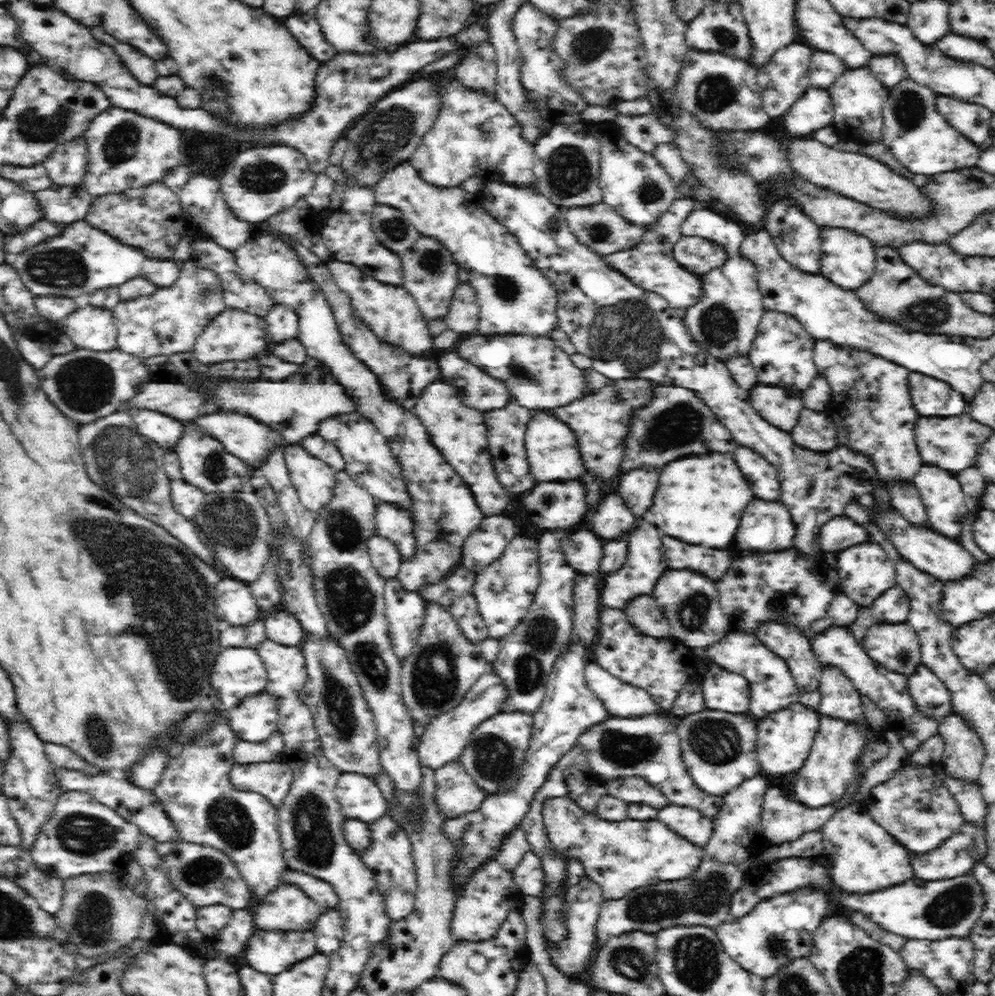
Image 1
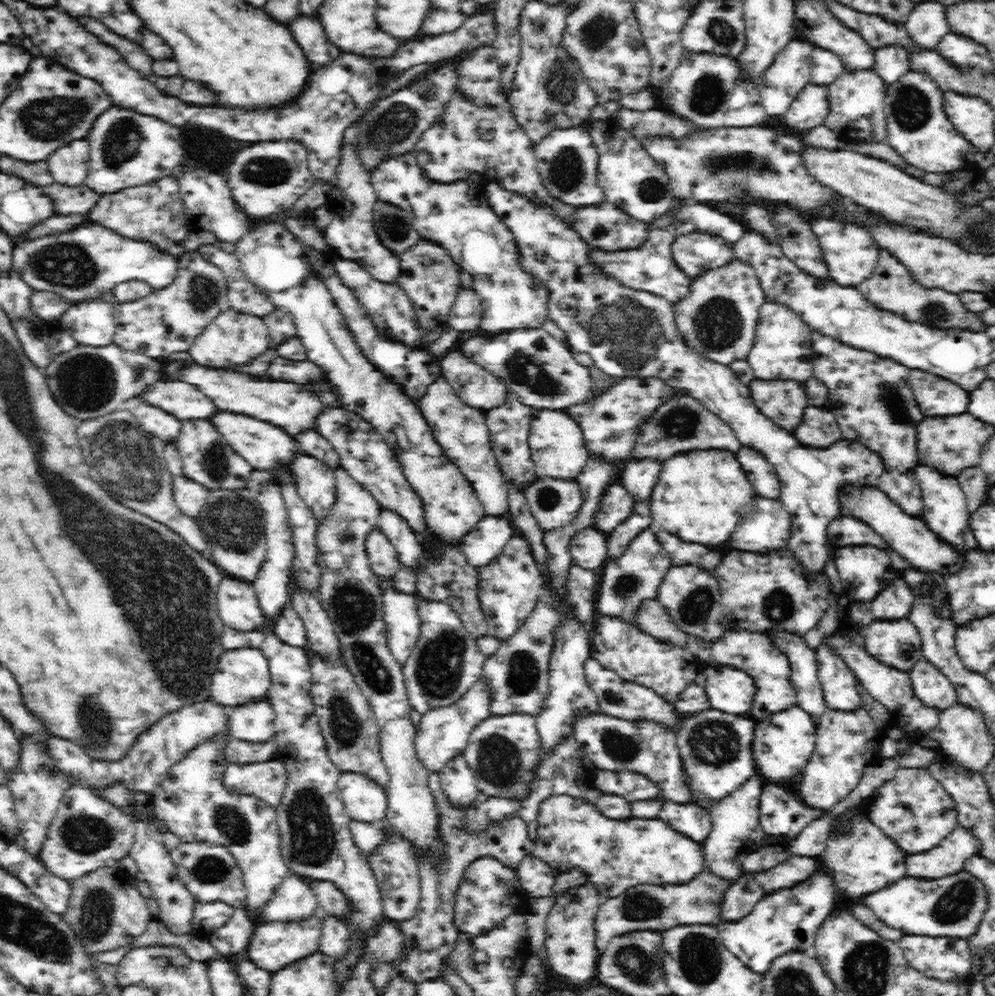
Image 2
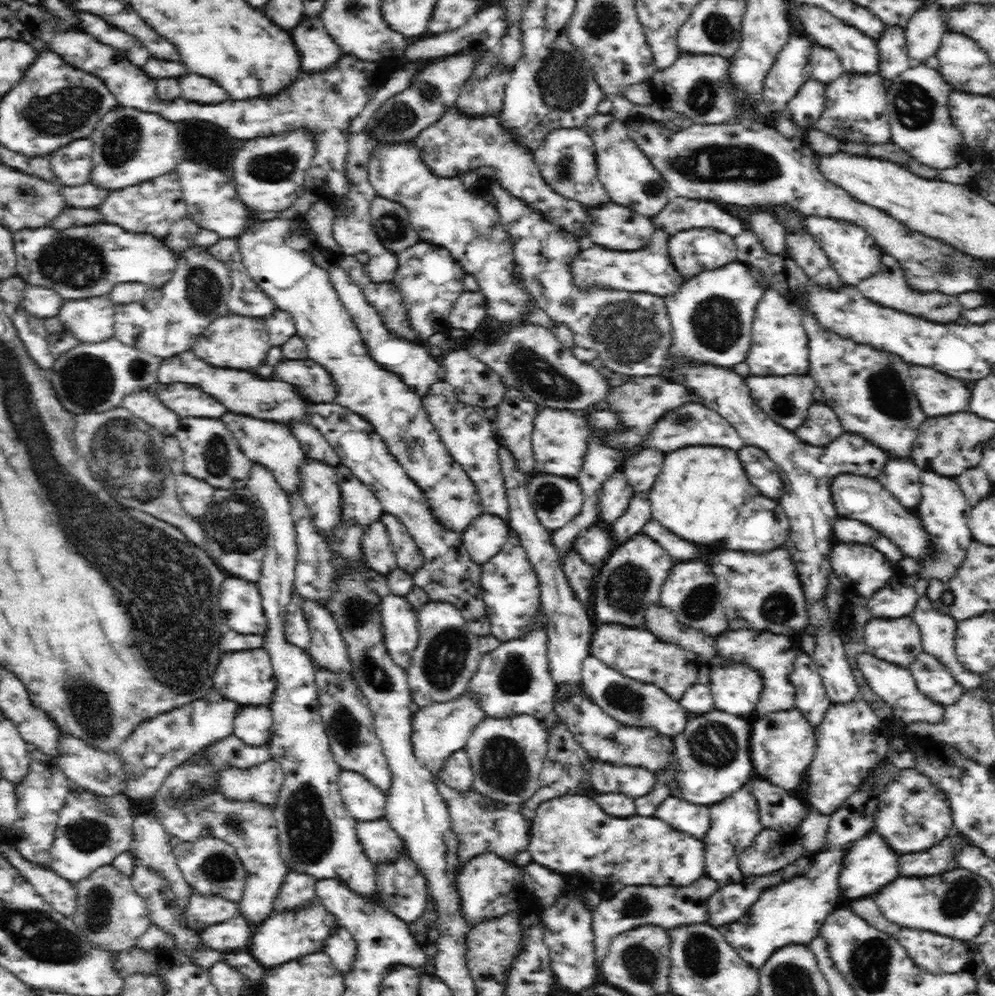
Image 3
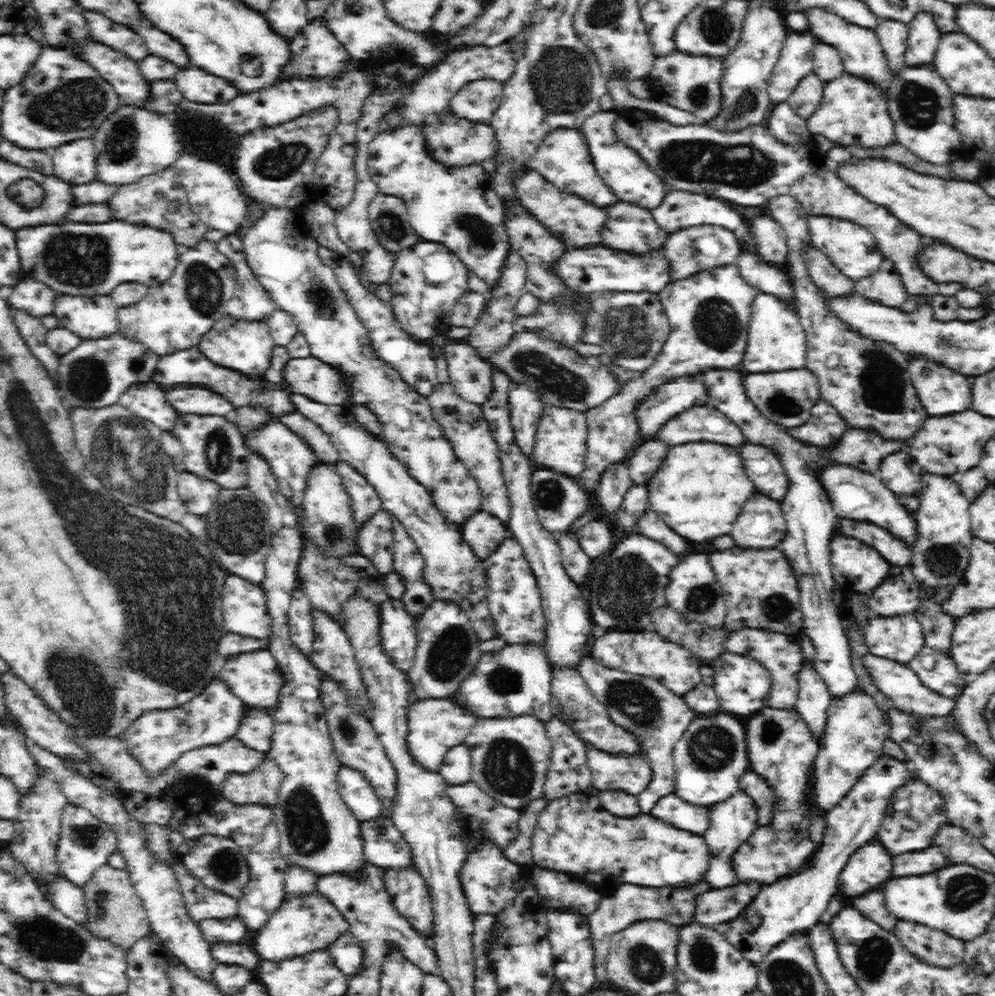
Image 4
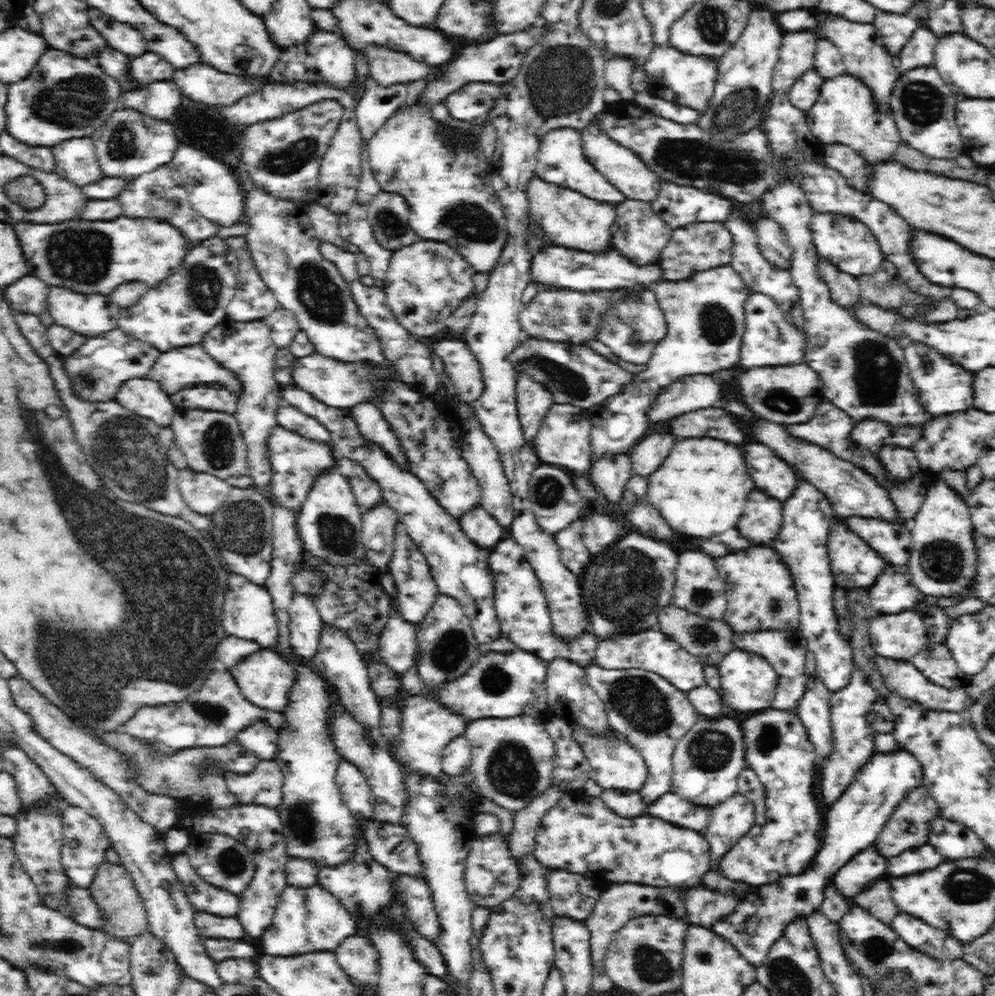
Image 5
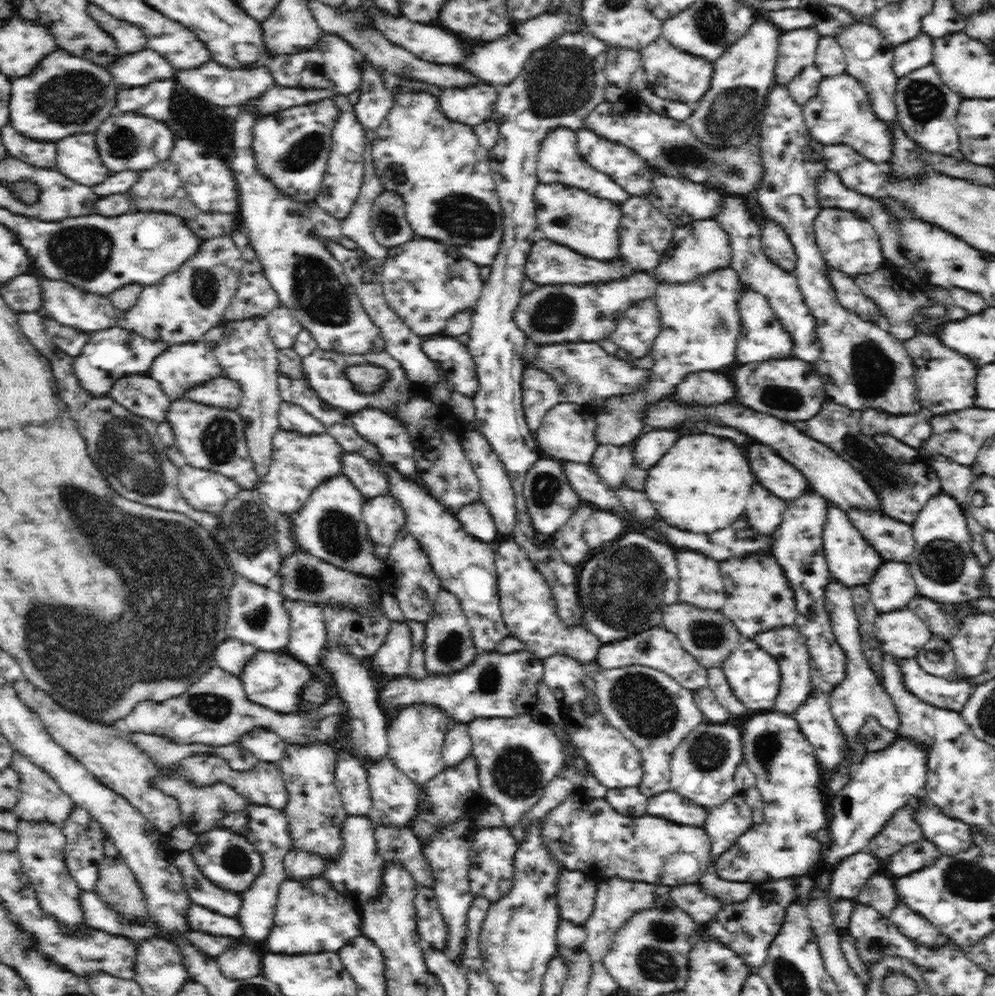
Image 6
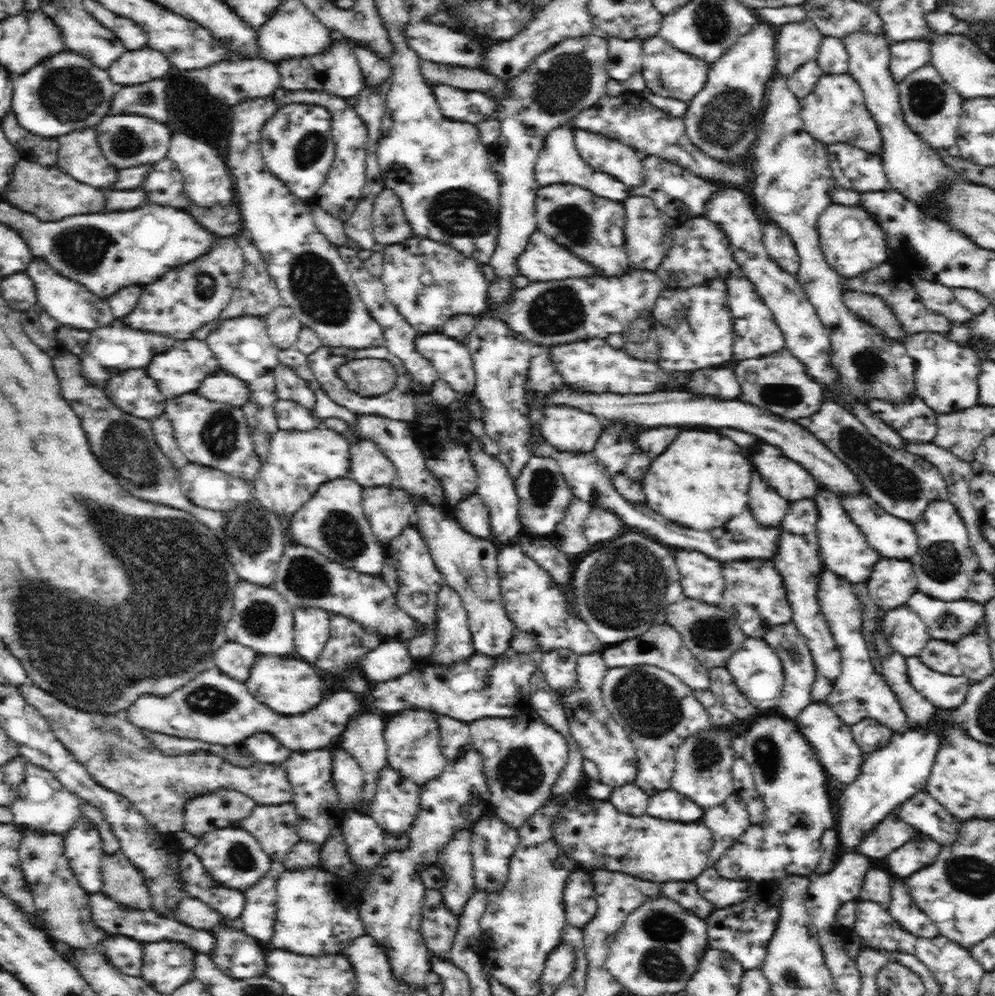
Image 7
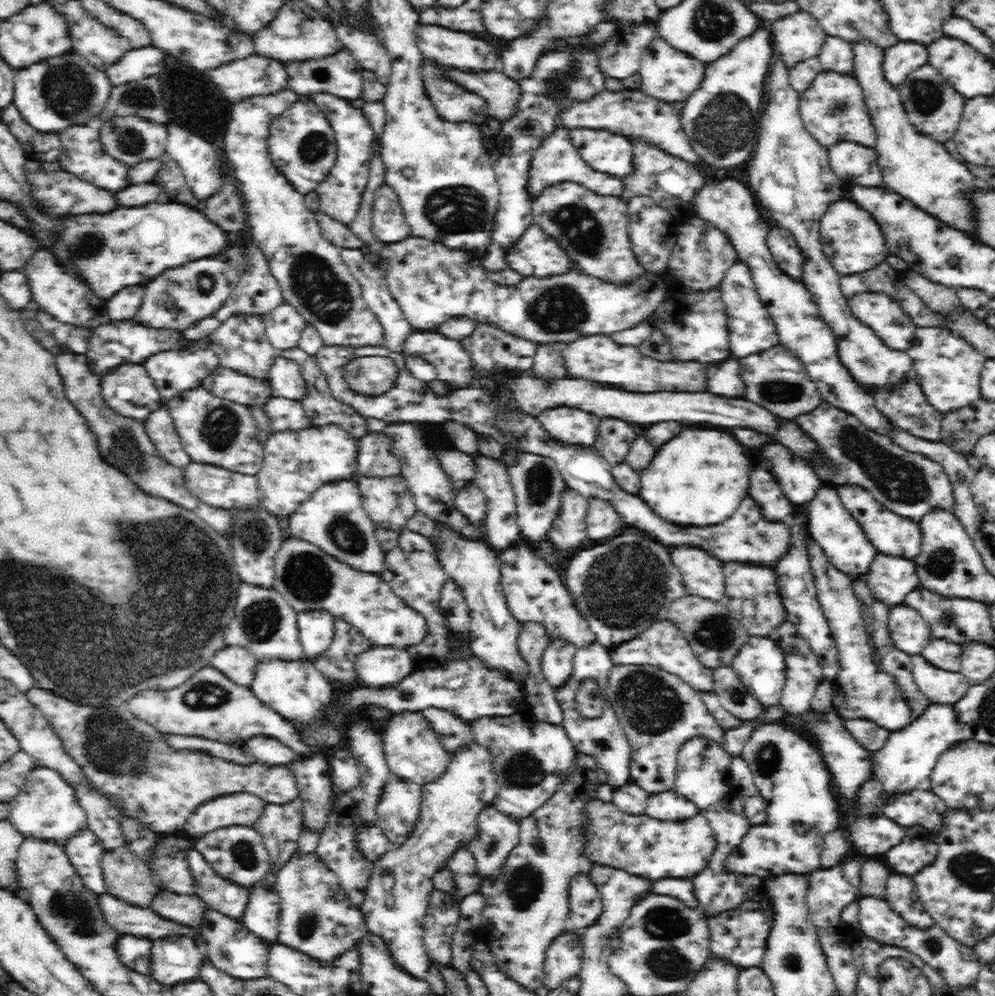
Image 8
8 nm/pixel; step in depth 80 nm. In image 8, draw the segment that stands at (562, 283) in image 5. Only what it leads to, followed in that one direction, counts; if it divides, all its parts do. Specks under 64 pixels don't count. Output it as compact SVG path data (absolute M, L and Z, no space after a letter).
M534 223L525 228L512 246L504 249L504 260L523 277L545 277L575 268L563 248Z

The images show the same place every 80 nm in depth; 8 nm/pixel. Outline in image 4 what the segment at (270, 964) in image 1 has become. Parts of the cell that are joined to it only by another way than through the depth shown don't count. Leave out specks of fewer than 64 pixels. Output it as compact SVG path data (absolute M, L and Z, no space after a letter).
M316 888L309 893L285 893L268 924L258 932L254 950L262 959L279 961L314 951L326 951L346 932L350 933L350 923L322 891Z

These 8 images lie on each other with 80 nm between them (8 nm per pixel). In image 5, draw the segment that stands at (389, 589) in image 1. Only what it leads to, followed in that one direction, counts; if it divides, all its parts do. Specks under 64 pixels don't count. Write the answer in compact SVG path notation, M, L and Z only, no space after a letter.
M400 612L390 614L376 653L381 664L401 676L413 666L417 649L416 624L406 621Z

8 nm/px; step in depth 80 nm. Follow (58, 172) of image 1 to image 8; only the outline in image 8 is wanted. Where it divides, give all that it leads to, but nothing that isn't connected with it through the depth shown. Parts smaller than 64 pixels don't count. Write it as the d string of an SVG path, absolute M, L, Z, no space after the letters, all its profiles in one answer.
M96 124L69 125L68 128L64 128L58 134L61 141L61 153L58 161L62 168L70 170L70 172L78 174L80 178L113 193L120 192L120 190L131 185L130 178L128 178L128 172L131 168L115 160L104 151Z

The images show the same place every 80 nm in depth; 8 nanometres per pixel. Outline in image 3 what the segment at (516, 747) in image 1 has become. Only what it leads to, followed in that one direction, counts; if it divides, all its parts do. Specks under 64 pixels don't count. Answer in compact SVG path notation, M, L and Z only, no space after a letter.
M534 716L486 717L474 727L465 749L473 770L473 787L498 803L517 808L540 790L548 735L544 722Z

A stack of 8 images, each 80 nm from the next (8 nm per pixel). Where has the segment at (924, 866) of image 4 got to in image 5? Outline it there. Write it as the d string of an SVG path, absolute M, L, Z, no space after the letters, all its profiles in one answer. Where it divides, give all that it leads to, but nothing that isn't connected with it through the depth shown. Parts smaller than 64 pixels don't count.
M930 843L916 848L907 848L902 854L888 860L888 874L906 876L912 872L922 872L924 868L936 868L936 865L944 859Z

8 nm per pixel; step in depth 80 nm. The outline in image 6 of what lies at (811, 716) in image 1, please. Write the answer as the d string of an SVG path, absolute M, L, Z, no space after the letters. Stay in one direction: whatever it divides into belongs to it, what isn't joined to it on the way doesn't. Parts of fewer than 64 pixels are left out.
M757 712L742 729L743 760L755 774L765 804L765 819L738 837L716 860L714 871L722 880L754 886L765 881L813 875L825 852L816 834L830 828L831 823L830 816L826 814L826 794L822 786L824 776L814 747L790 715Z

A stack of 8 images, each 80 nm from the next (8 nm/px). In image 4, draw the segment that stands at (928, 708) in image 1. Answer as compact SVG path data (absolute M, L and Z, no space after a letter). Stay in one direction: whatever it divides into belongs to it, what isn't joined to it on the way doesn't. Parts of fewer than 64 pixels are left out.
M924 646L918 655L907 662L928 688L947 697L958 697L968 683L950 654Z

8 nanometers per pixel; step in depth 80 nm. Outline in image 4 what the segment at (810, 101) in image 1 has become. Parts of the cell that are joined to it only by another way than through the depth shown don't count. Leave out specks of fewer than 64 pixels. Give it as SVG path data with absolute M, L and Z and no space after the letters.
M813 72L807 74L794 88L794 92L790 94L787 102L792 109L803 116L805 120L810 118L810 115L820 104L823 97L823 81L818 75Z

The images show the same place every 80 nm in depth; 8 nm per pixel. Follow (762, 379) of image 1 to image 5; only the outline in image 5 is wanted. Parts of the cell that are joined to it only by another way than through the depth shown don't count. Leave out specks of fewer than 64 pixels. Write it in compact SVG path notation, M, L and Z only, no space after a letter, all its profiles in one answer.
M751 292L744 303L745 327L739 362L746 368L760 365L796 364L804 361L804 334L800 334L781 314L770 296Z

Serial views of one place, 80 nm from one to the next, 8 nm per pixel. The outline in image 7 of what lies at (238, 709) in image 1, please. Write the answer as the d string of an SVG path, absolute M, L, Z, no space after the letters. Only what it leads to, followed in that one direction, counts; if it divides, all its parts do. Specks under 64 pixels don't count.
M260 733L242 741L250 754L260 763L281 764L290 758L293 750L286 748L278 739L267 733Z

